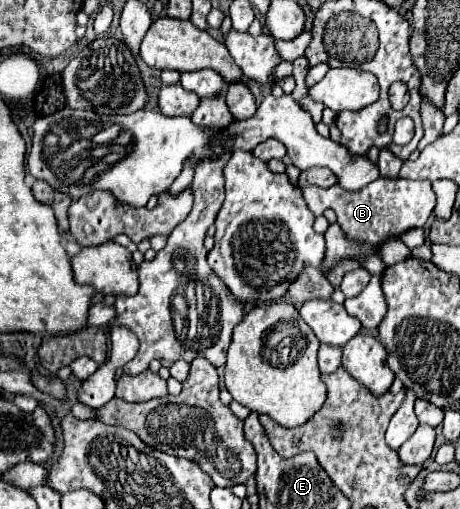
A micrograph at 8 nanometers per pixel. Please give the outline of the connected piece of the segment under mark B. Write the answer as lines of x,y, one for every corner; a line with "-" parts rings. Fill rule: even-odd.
379,178
357,192
347,192
341,186
307,186
303,188
303,200
315,216
321,216
327,208
333,208
337,214
337,222
349,238
363,240
379,248
389,238
395,238
411,228
423,228
435,208
437,196
429,180

